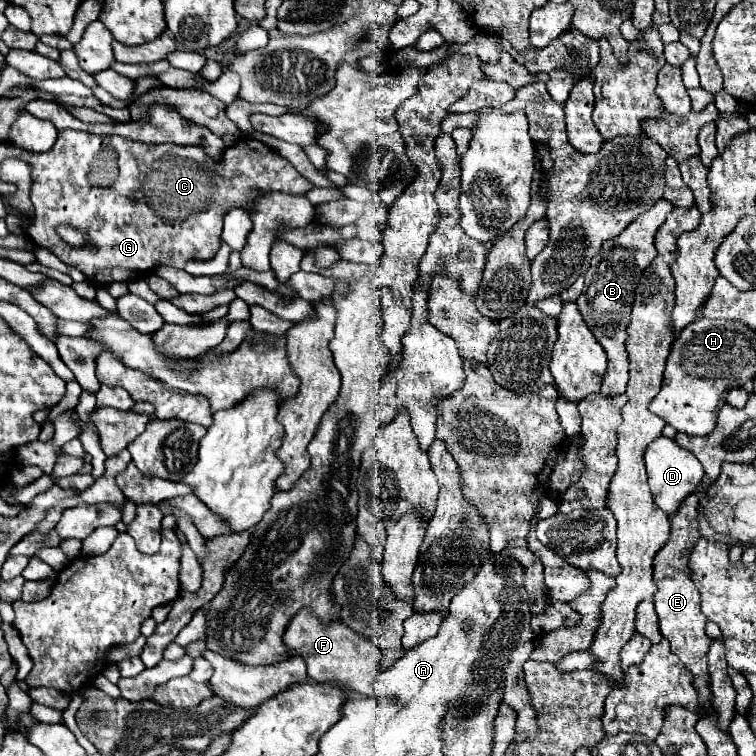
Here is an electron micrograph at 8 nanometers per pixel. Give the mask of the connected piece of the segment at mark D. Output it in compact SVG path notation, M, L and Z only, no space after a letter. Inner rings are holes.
M659 436L657 440L653 440L647 446L647 450L645 450L645 466L647 466L647 474L649 474L649 486L651 486L651 492L653 492L653 500L667 514L673 514L679 508L679 504L691 492L695 492L697 484L705 476L699 460L689 450L681 448L679 444L675 444L673 438L665 438L665 436Z

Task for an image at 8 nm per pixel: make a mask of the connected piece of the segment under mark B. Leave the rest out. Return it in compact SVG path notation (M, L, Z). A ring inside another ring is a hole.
M657 200L651 210L643 212L641 216L637 216L637 220L633 220L623 232L621 236L615 236L611 240L607 240L599 254L593 256L587 272L585 272L585 290L581 292L581 296L577 298L577 308L585 320L585 324L589 326L589 330L595 334L597 342L605 348L607 352L607 360L609 360L609 368L601 386L601 394L623 394L627 388L627 368L629 368L629 360L627 360L627 350L625 350L625 342L627 342L627 324L631 318L631 308L633 308L633 300L635 300L635 288L637 282L643 274L643 270L651 264L651 260L657 256L653 238L657 228L665 222L665 216L673 210L673 204L667 200Z

